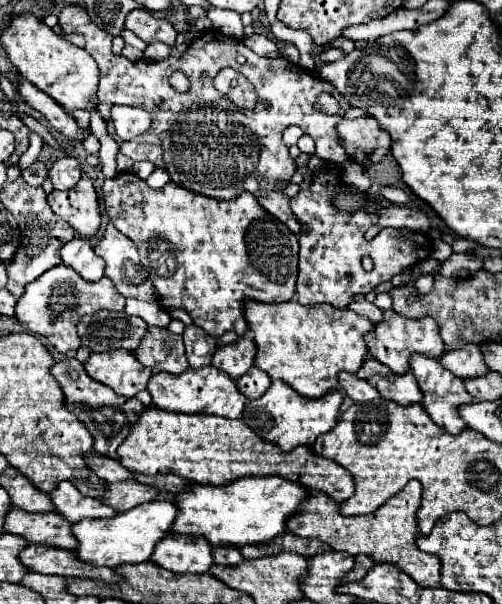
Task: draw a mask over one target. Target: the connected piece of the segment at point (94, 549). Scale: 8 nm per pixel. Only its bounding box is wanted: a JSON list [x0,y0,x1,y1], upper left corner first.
[71,500,179,568]

